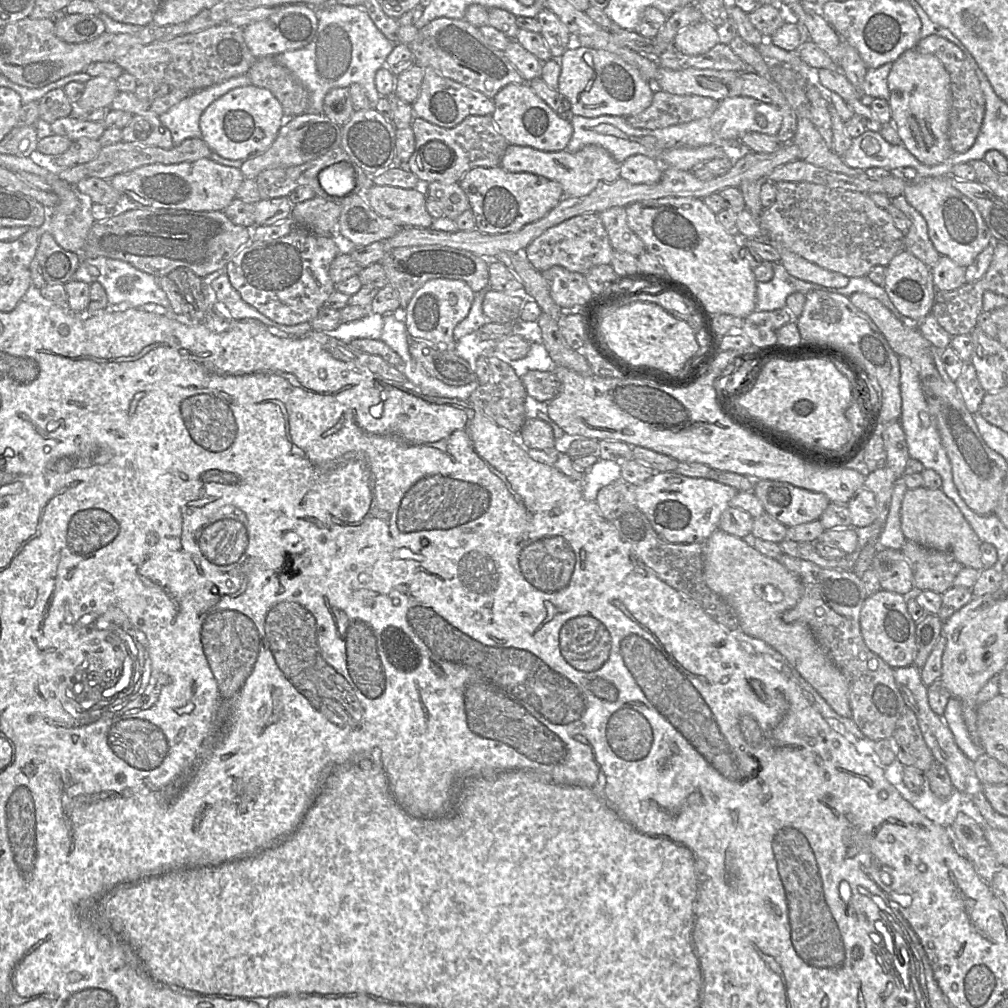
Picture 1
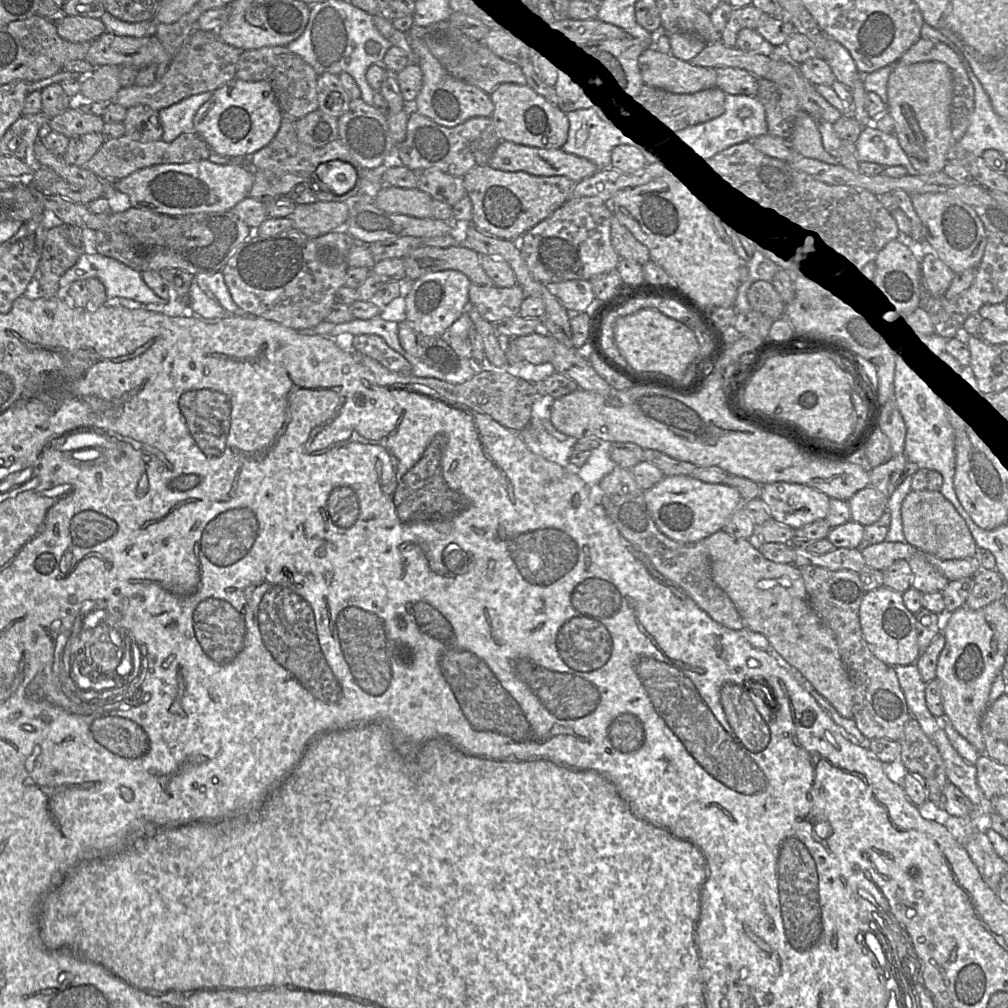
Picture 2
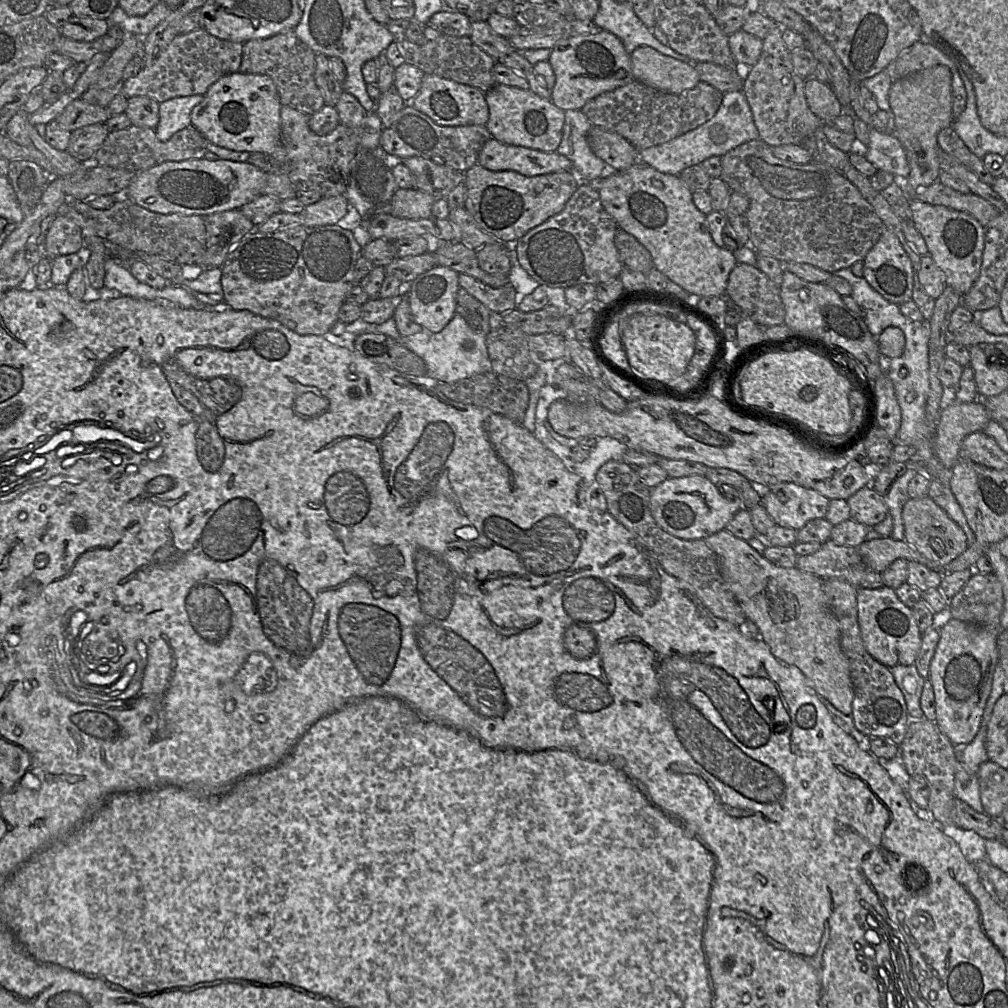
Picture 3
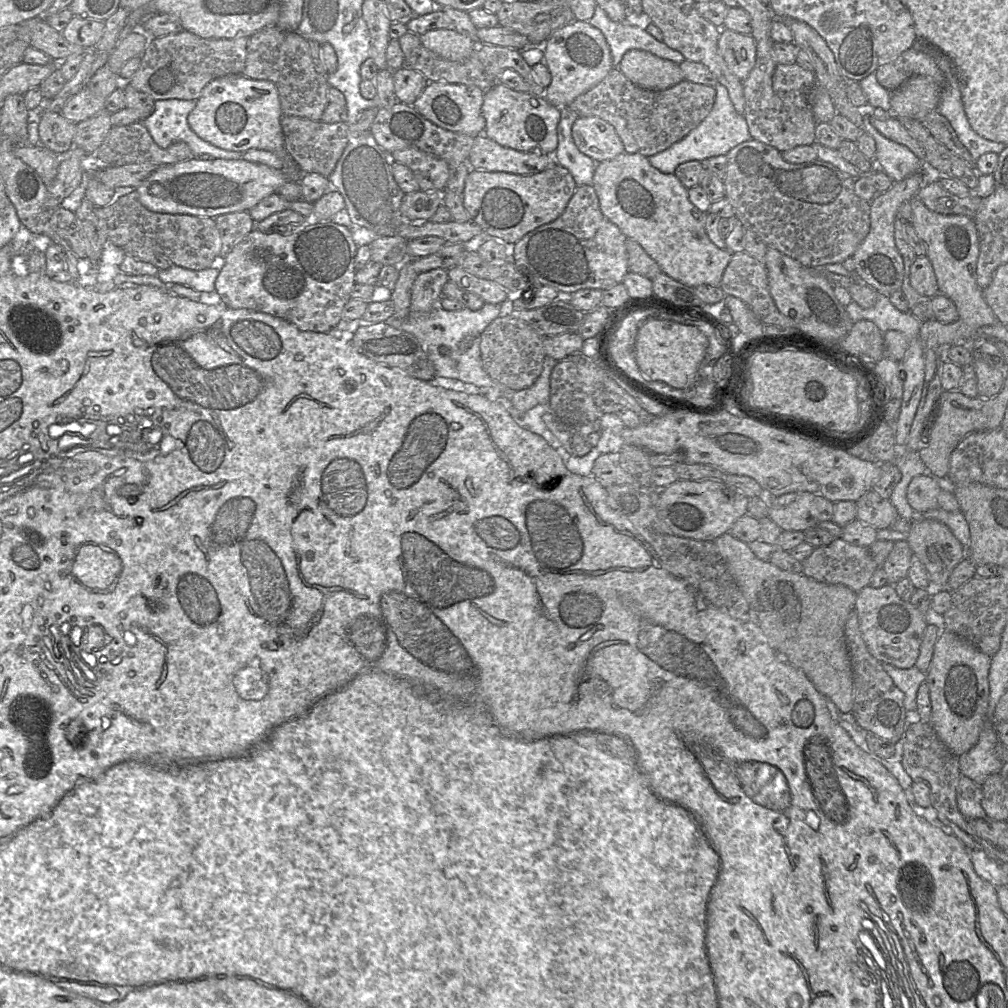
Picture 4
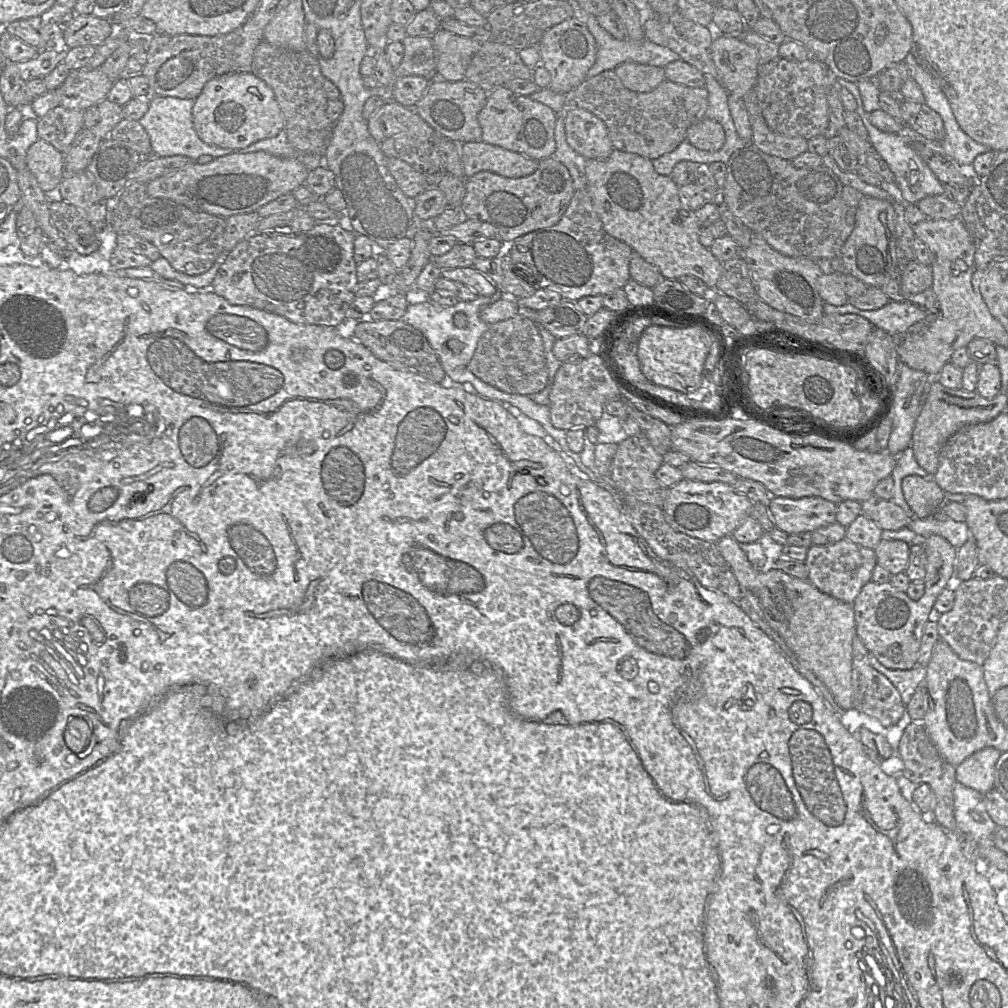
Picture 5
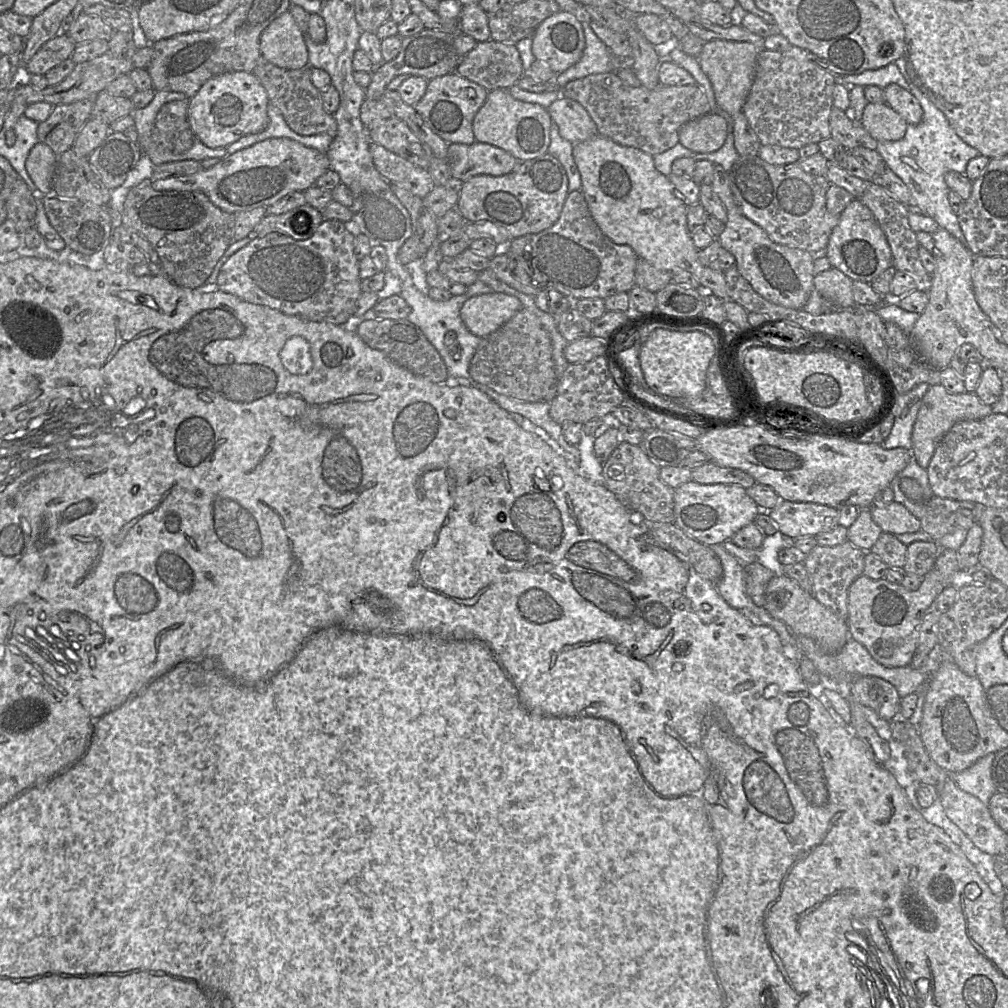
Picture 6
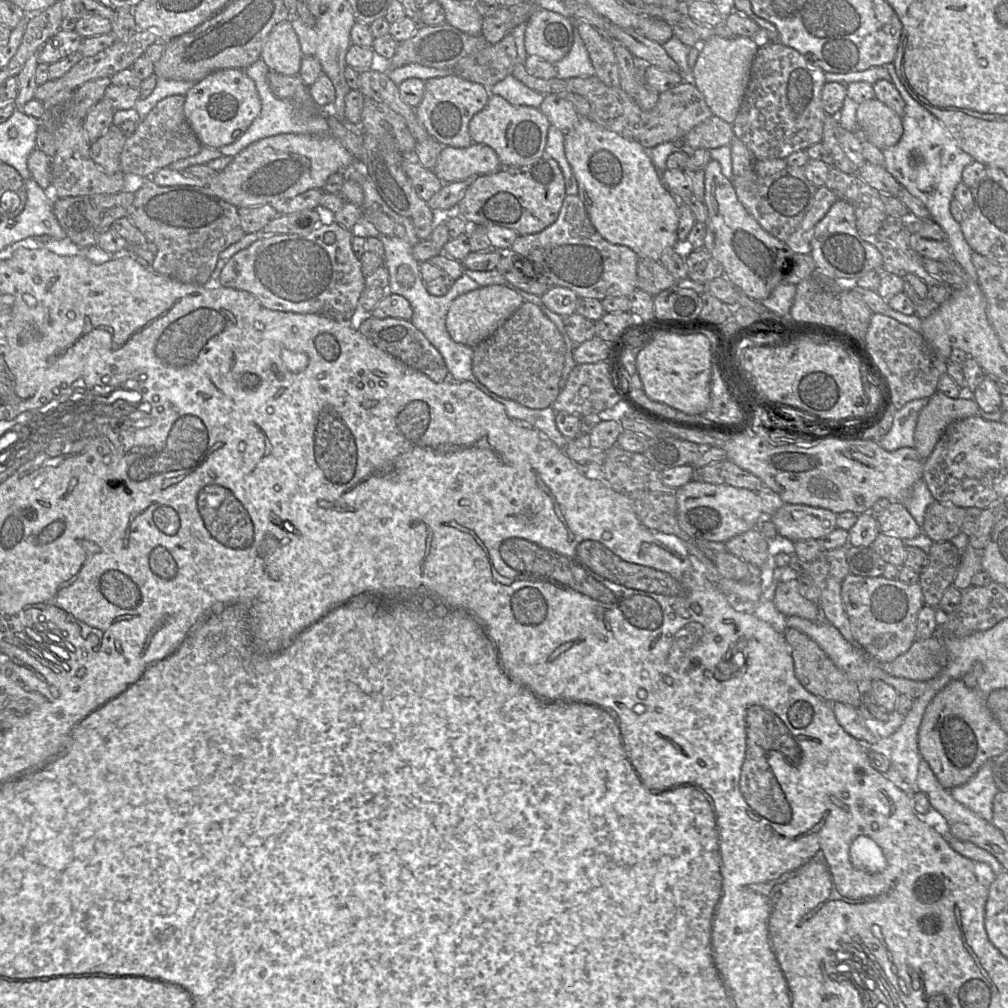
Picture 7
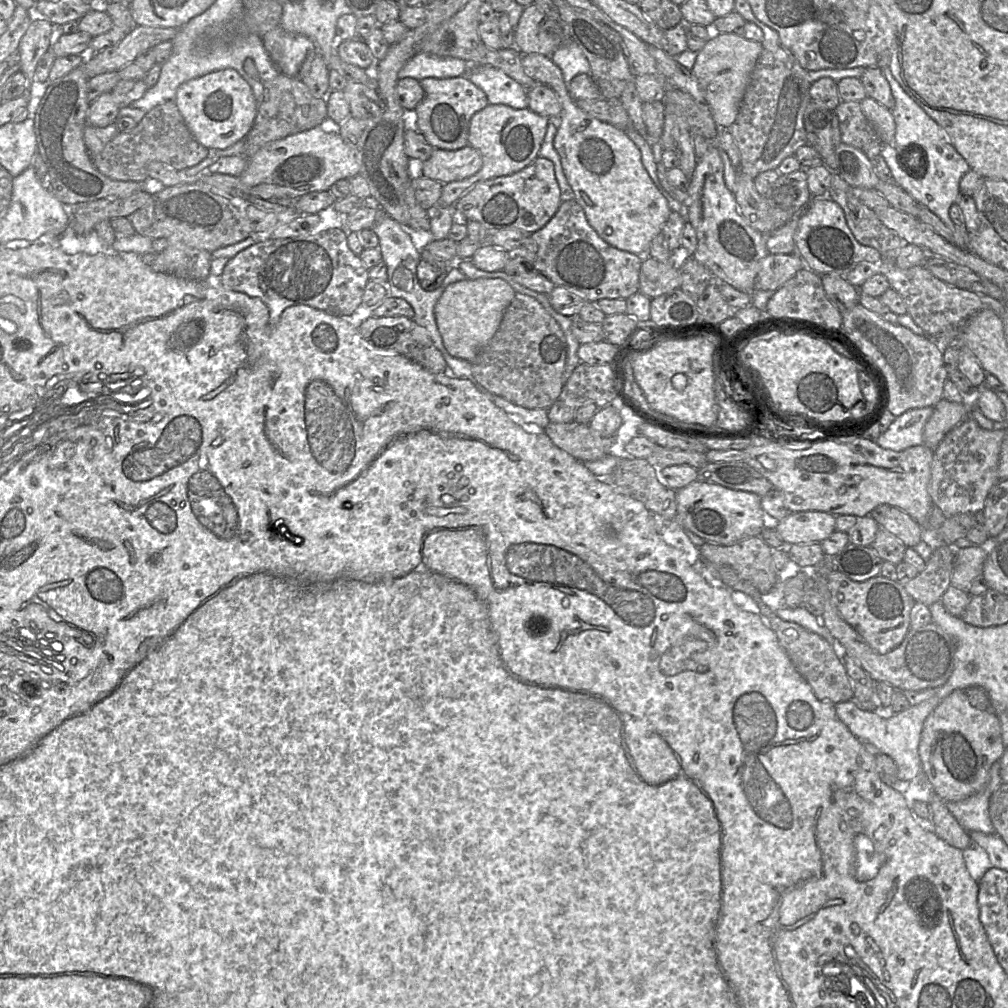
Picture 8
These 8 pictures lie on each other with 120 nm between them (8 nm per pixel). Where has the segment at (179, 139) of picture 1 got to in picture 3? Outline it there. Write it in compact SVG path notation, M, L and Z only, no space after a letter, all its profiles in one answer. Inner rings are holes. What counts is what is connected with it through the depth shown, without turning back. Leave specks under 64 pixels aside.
M191 95L159 103L159 122L154 129L157 138L168 141L176 132L192 125L191 112L203 98L204 95Z

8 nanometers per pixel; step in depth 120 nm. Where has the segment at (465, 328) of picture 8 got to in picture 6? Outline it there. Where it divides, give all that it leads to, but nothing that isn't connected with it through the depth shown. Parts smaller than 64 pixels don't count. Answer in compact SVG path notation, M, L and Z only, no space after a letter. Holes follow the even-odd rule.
M491 292L465 301L460 309L460 317L470 333L483 338L501 327L521 308L515 296Z

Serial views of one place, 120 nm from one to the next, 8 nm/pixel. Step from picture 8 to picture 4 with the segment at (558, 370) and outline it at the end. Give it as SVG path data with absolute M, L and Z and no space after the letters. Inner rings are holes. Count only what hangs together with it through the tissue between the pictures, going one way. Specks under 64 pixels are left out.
M499 316L482 332L480 351L486 373L509 390L519 391L530 387L540 376L543 362L544 338L522 320Z

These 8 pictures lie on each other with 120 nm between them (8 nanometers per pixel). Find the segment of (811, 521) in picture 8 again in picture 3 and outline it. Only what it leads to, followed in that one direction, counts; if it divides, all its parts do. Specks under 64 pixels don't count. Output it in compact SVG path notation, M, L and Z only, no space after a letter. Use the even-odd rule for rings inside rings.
M781 483L761 499L775 525L794 530L800 530L813 519L825 518L829 503L817 491L794 483Z

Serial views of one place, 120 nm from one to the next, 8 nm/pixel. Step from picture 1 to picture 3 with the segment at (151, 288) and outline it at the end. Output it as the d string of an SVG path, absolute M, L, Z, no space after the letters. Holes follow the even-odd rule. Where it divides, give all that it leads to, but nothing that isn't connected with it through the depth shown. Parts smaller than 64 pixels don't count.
M107 257L105 260L104 286L116 289L123 296L147 300L157 299L157 292L151 286L135 279L129 271L128 265L120 263L113 257Z

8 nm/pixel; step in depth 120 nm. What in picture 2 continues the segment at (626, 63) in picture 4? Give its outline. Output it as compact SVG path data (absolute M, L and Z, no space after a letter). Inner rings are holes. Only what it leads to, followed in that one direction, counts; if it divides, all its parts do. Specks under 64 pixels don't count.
M654 47L641 53L638 65L643 86L650 88L675 94L693 94L716 87L716 69L694 66Z

